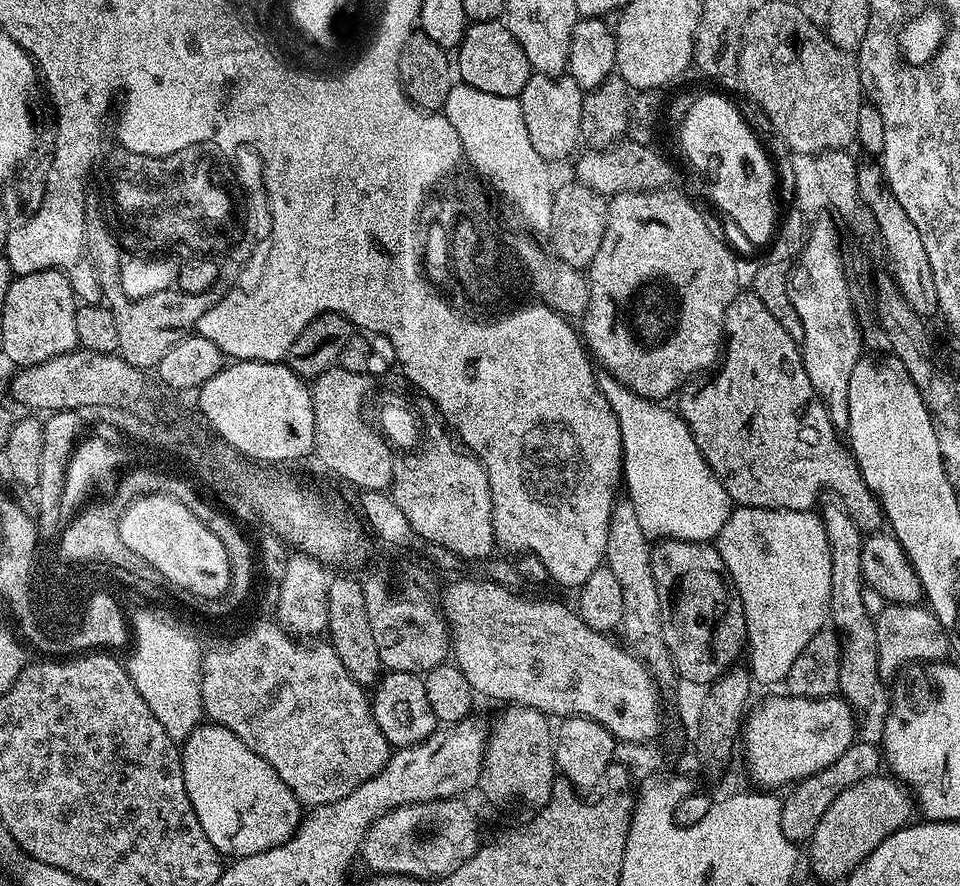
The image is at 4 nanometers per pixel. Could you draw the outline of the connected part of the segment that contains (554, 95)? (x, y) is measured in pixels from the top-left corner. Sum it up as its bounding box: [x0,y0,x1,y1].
[518,72,585,162]

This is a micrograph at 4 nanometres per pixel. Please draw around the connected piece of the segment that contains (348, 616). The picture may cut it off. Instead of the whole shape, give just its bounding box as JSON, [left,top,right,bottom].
[327,575,382,686]

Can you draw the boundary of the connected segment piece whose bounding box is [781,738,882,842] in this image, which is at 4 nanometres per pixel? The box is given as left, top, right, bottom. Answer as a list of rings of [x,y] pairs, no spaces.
[[[864,738],[857,739],[856,743],[851,744],[838,758],[838,762],[830,762],[826,770],[818,770],[818,774],[810,774],[810,778],[799,781],[791,789],[788,797],[783,797],[781,806],[782,826],[785,830],[786,838],[793,842],[811,841],[814,830],[818,830],[818,822],[822,822],[822,814],[826,814],[826,809],[830,807],[830,802],[842,794],[842,790],[850,790],[854,782],[862,782],[862,778],[870,778],[877,775],[882,768],[882,752],[870,741]]]

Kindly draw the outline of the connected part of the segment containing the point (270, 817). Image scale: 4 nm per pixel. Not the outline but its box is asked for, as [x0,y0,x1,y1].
[182,722,302,858]

